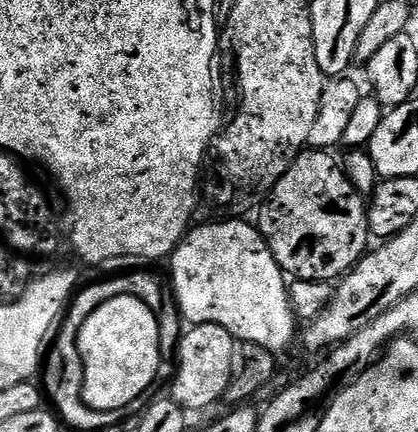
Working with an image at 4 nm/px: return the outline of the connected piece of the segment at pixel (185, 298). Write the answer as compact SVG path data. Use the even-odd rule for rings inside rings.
M235 219L219 220L223 221L215 221L212 225L196 224L171 254L169 264L171 281L175 284L175 301L188 326L220 325L232 333L236 341L257 343L270 353L282 354L282 349L289 348L291 340L297 337L297 318L291 309L288 278L273 259L267 242L254 224L231 221Z

